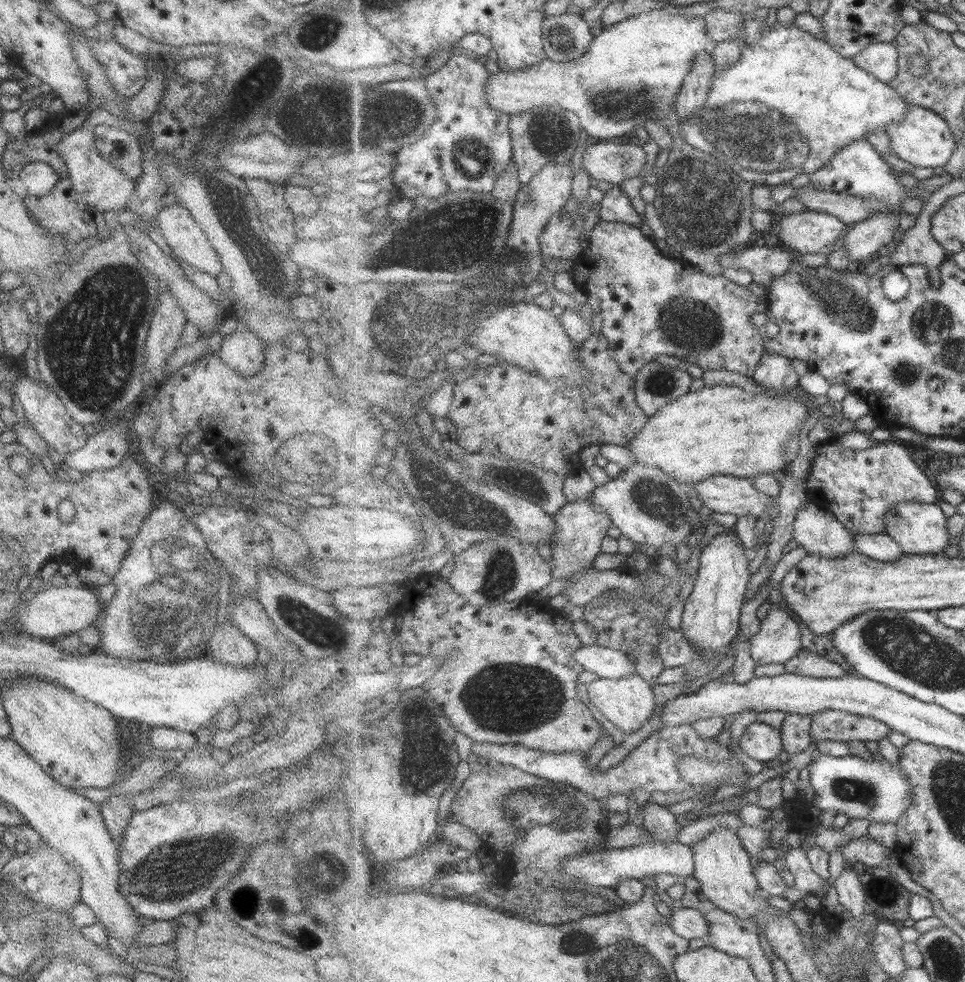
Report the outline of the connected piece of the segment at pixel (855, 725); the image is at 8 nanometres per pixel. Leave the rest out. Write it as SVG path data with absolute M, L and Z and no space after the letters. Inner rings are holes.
M823 710L811 714L811 735L816 740L838 741L851 740L861 742L879 741L891 734L891 726L873 717L853 714L841 710Z

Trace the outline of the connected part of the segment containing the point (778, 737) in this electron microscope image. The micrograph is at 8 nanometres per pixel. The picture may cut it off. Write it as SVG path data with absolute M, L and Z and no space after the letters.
M759 721L749 725L741 736L741 750L761 763L777 759L784 746L782 730Z

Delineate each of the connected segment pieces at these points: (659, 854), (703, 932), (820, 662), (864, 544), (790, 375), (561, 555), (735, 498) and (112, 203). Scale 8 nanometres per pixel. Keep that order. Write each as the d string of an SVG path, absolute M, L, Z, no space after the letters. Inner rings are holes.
M658 840L631 848L611 850L603 848L596 852L571 855L571 857L563 859L563 874L577 876L577 878L585 880L587 884L613 889L623 878L635 878L635 880L641 881L643 876L651 876L651 874L687 878L687 876L695 874L695 851L690 845L678 841L659 842Z
M672 908L672 913L667 916L667 923L678 936L686 940L702 939L709 942L709 921L701 911L694 908Z
M803 649L795 658L784 664L787 673L793 673L803 676L834 679L844 677L848 674L845 668L835 662L821 658L817 655Z
M859 533L855 536L857 551L875 560L893 562L893 560L899 560L905 553L902 551L902 547L887 534L865 535Z
M766 352L753 377L761 386L776 394L789 392L799 384L799 372L793 368L791 359L777 353Z
M589 498L569 502L559 513L555 514L558 532L551 544L553 560L550 562L553 569L553 578L565 579L574 576L576 572L583 572L587 565L591 565L602 552L603 540L607 537L609 528L614 525L609 513L604 512L598 506L594 506Z
M716 475L695 483L694 488L702 505L712 513L733 513L738 517L751 514L761 518L776 504L775 498L760 494L751 479Z
M83 125L64 134L64 138L55 146L67 167L72 189L88 206L93 206L99 211L126 209L126 204L135 188L134 179L125 176L123 171L113 167L109 161L105 161L93 146L93 140L91 129L87 125Z

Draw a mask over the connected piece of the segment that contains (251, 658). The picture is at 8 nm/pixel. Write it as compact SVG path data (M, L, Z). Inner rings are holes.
M229 619L217 624L211 631L207 654L215 661L230 666L239 666L239 668L243 666L243 668L251 669L257 660L254 642L235 627Z

